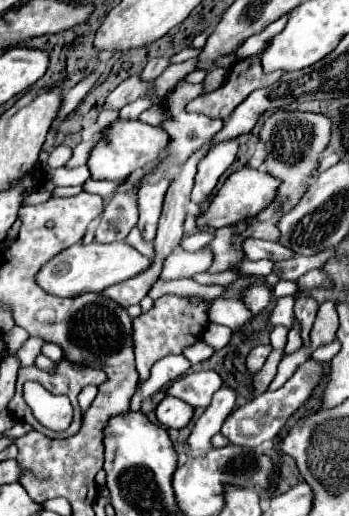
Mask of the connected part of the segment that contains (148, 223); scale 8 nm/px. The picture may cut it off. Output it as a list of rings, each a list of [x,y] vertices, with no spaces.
[[[164,177],[154,185],[144,183],[136,193],[136,203],[138,203],[138,213],[140,213],[136,227],[140,229],[140,235],[146,241],[152,241],[156,237],[156,225],[160,219],[168,185],[170,185],[170,177]]]

